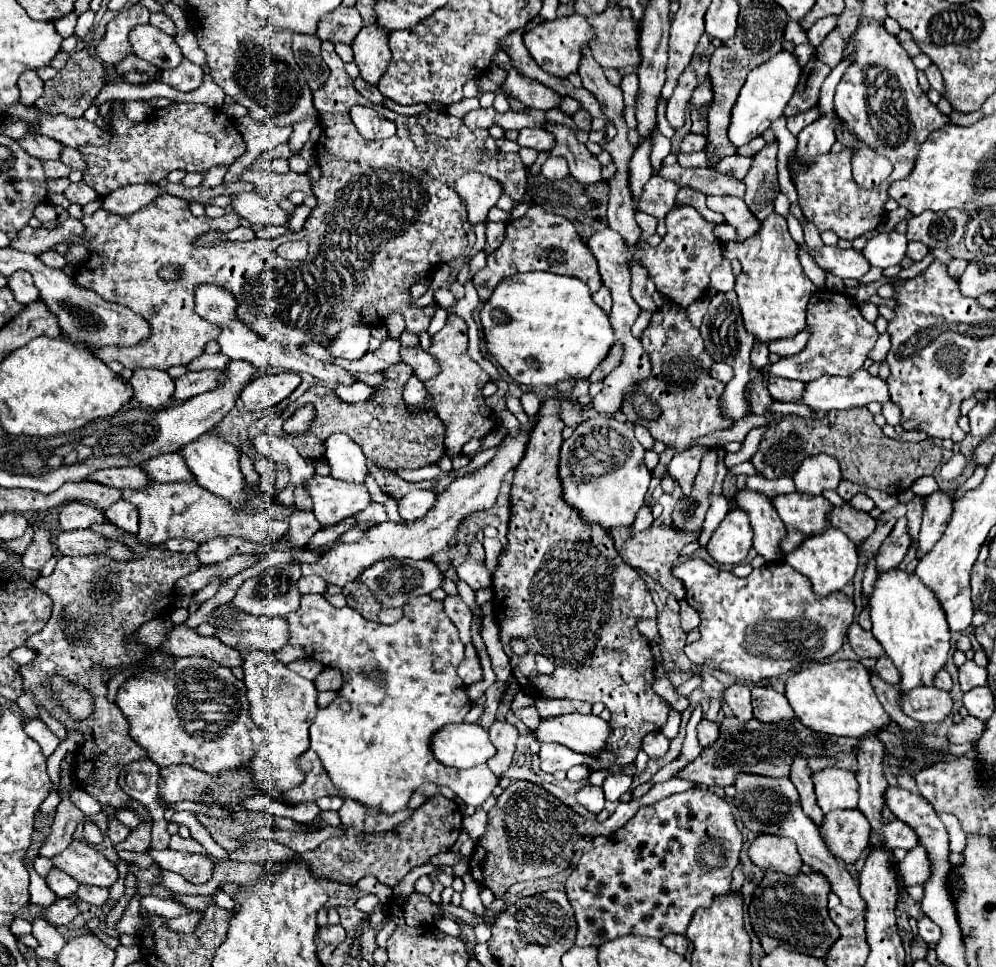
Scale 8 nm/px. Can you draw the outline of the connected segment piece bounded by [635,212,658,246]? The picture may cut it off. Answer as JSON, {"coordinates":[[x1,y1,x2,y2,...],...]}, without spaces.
{"coordinates":[[637,212,635,219,637,224,640,224,640,226,642,226,642,236,640,236,640,242,638,242,638,244,642,246,642,244,644,244,646,240,648,240,648,236,650,236,650,234,654,234,658,220,651,215,644,214,643,212]]}

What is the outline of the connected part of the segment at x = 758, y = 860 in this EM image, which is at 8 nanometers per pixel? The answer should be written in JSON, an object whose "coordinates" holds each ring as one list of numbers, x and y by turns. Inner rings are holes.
{"coordinates":[[760,834,748,848,752,864,762,870,782,872,794,876,802,868,802,858,796,850,796,844,790,838,776,838,770,834]]}

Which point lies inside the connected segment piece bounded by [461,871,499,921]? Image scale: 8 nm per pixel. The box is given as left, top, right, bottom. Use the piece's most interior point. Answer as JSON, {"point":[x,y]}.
{"point":[471,901]}

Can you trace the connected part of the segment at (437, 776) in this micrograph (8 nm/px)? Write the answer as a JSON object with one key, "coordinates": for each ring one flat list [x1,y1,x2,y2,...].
{"coordinates":[[306,594,300,600,300,608,286,616,286,622,290,630,288,646,302,646,308,658,344,674,344,686,338,690,334,704,320,708,310,726,310,748,320,756,330,780,340,788,344,798,354,798,380,812,394,814,406,808,412,792,424,782,448,786,466,806,474,808,492,794,498,778,488,770,487,764,468,770,448,768,430,750,430,736,446,724,460,724,472,708,466,686,456,674,464,658,464,644,458,638,456,626,446,616,442,602,430,596,412,598,404,604,400,622,386,626,362,618,356,610,334,608,320,594]]}

